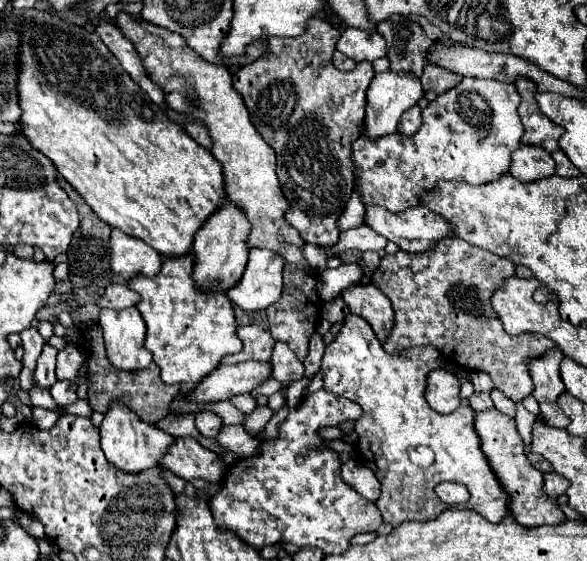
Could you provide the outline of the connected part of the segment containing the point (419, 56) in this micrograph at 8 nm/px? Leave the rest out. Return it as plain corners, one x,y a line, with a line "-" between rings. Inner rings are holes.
392,16
384,24
378,24
378,34
388,44
390,72
412,72
420,76
428,64
428,50
434,44
416,22
404,16

